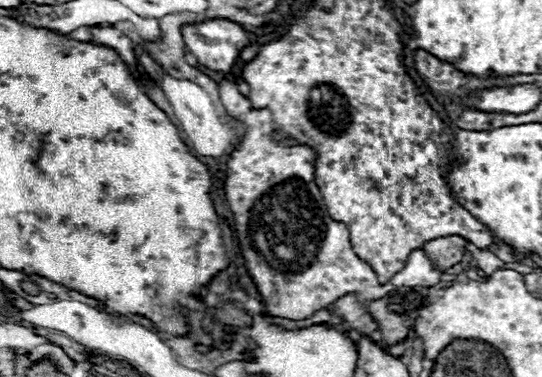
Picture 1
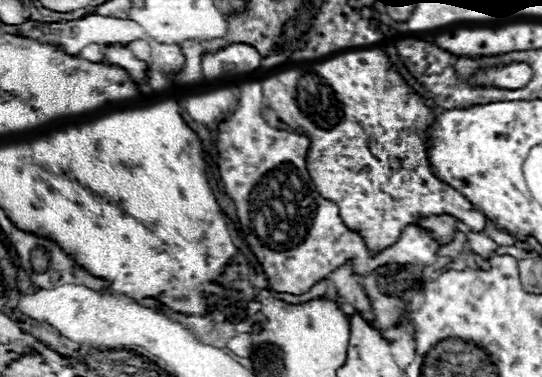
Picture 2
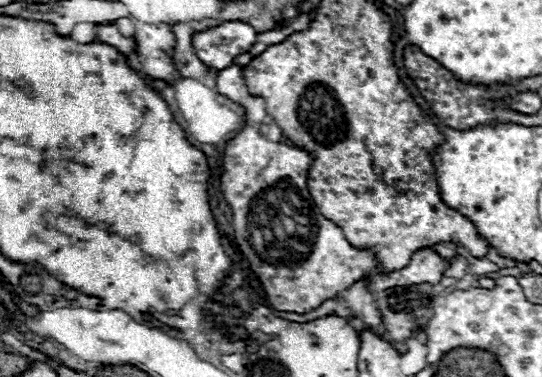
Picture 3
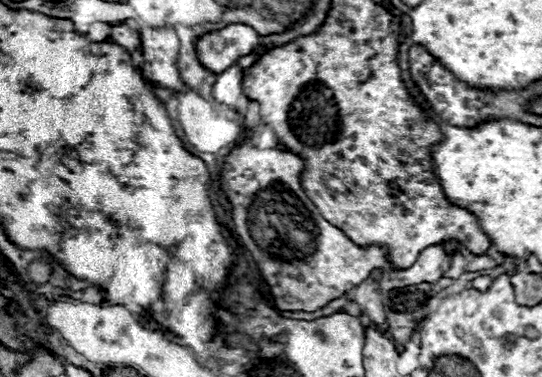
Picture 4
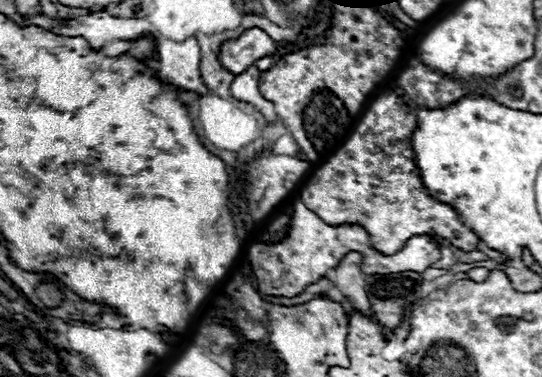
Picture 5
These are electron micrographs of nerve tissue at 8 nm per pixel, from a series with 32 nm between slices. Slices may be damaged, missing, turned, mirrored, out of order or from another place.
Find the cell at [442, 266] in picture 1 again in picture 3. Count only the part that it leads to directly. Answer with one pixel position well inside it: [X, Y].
[448, 251]

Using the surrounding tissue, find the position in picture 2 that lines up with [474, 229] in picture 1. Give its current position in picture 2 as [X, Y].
[466, 207]

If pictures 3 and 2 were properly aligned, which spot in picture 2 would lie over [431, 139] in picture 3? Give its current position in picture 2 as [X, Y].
[420, 118]

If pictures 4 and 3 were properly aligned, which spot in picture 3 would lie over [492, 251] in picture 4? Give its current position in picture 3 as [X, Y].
[491, 256]

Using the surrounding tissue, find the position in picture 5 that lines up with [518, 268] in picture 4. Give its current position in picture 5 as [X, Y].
[513, 262]

